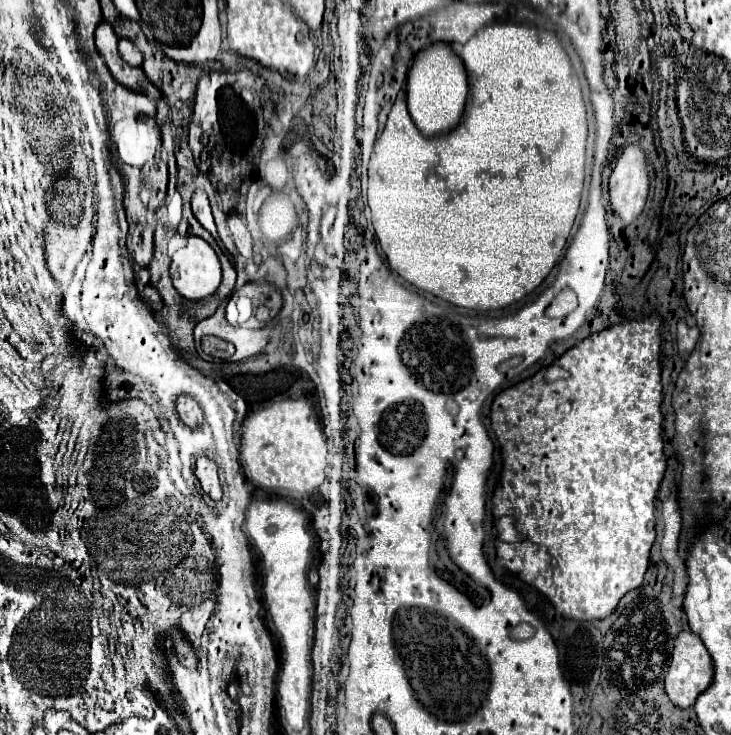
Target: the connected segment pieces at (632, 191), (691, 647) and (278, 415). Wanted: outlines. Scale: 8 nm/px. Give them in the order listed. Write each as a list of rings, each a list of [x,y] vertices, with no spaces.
[[[630,143],[624,153],[620,155],[620,159],[614,165],[614,171],[610,175],[610,203],[614,213],[618,213],[622,217],[622,223],[628,225],[632,223],[644,209],[646,199],[648,199],[648,161],[646,161],[646,153],[642,149],[640,143]]]
[[[690,629],[682,631],[676,637],[676,645],[674,645],[674,655],[666,673],[666,693],[672,699],[672,703],[676,703],[676,707],[692,707],[696,697],[708,689],[712,685],[714,679],[714,667],[712,667],[712,659],[708,655],[708,649],[704,647],[704,643],[700,641],[700,637],[696,633],[692,633]]]
[[[284,399],[250,413],[242,423],[240,463],[250,483],[308,493],[322,485],[328,445],[320,415],[306,399]]]

